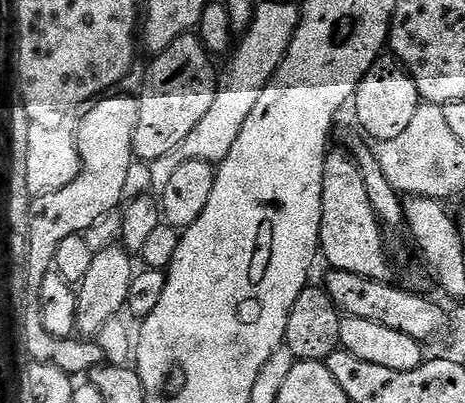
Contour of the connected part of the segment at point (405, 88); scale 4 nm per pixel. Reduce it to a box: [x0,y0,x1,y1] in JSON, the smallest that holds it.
[353,54,420,143]

